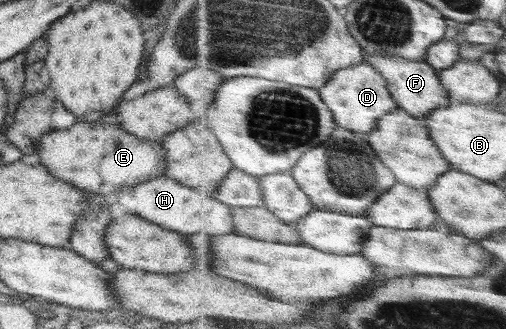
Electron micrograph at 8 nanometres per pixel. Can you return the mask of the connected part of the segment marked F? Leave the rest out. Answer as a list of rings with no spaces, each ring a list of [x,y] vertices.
[[[366,52],[366,62],[370,62],[388,79],[388,89],[395,96],[400,108],[409,111],[412,115],[425,118],[435,109],[448,107],[454,103],[451,100],[450,90],[441,83],[440,70],[424,61],[414,61],[398,56],[385,56]]]

